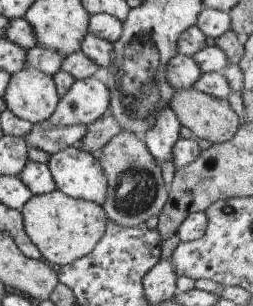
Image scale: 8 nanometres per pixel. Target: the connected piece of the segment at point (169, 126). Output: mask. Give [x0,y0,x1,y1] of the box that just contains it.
[142,108,181,165]

